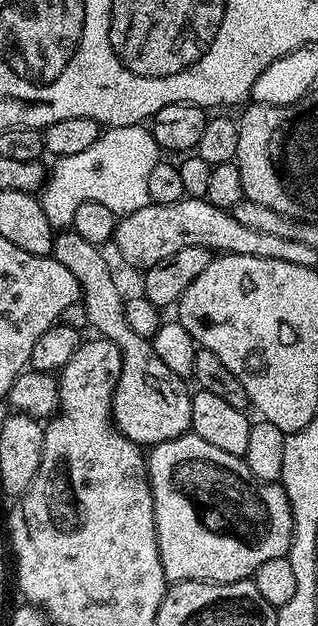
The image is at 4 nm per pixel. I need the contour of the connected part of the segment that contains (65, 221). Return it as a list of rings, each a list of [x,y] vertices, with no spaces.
[[[143,123],[105,127],[98,142],[88,149],[81,150],[79,154],[59,157],[53,163],[56,165],[50,168],[44,186],[38,193],[42,210],[46,210],[46,218],[50,218],[56,230],[64,230],[71,225],[74,210],[78,210],[82,202],[99,202],[116,213],[117,217],[142,210],[150,202],[150,174],[160,159],[162,150]]]

